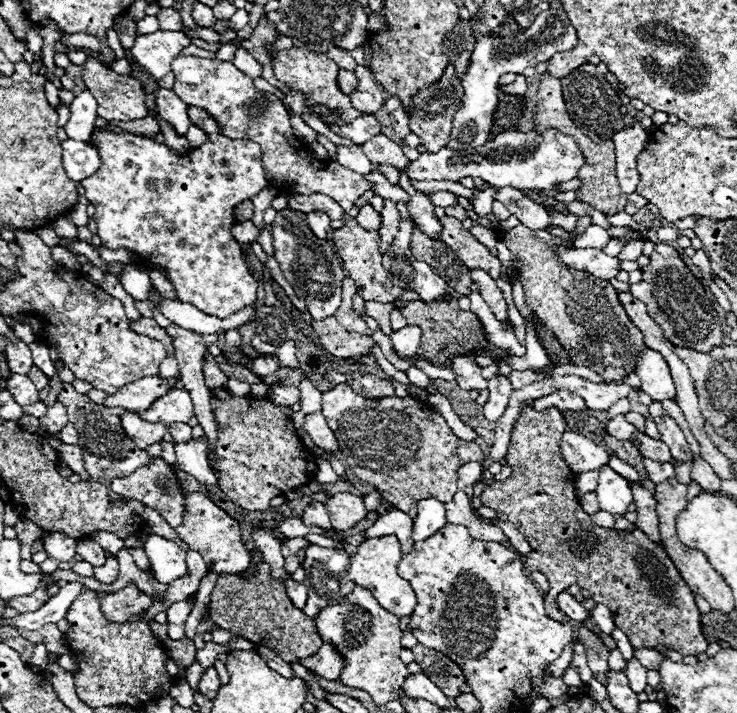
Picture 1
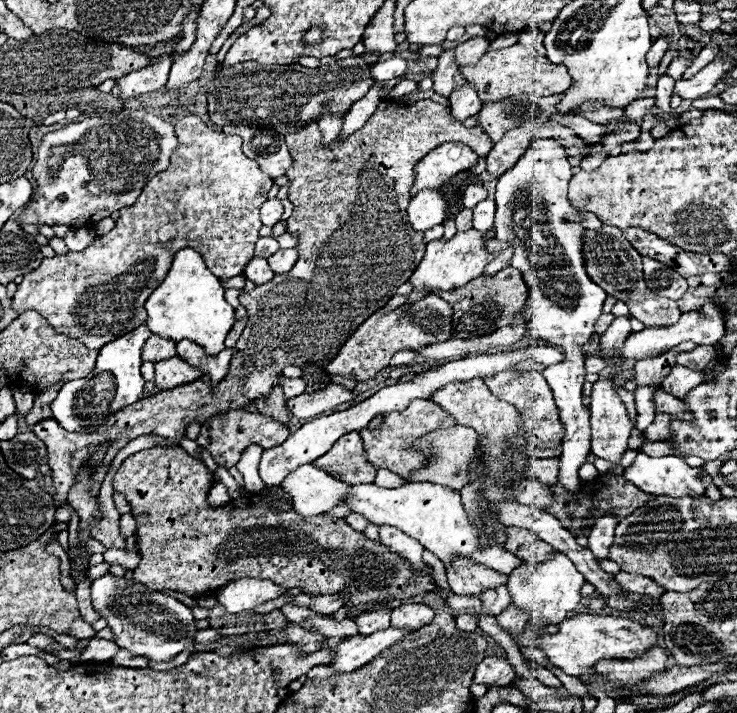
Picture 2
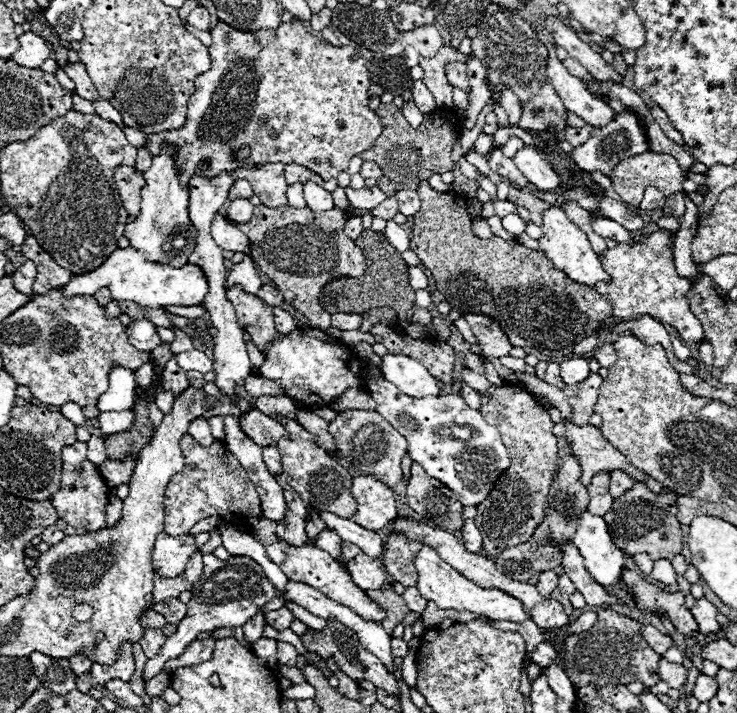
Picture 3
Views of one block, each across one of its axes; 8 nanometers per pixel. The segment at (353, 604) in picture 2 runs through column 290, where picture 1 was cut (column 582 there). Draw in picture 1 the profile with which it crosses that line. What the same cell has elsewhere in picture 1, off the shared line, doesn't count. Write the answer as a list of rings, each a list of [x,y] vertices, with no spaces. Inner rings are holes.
[[[524,406],[512,428],[506,454],[512,476],[486,486],[480,494],[482,506],[496,510],[500,520],[512,522],[526,536],[532,552],[524,558],[524,568],[526,572],[540,570],[548,578],[550,590],[546,596],[556,600],[570,584],[578,584],[594,594],[594,602],[610,608],[616,628],[628,636],[634,648],[664,646],[682,656],[706,652],[710,642],[702,634],[694,594],[662,544],[652,542],[638,528],[614,530],[594,526],[582,510],[574,490],[576,476],[560,452],[564,430],[566,422],[558,408],[538,412],[532,406]]]

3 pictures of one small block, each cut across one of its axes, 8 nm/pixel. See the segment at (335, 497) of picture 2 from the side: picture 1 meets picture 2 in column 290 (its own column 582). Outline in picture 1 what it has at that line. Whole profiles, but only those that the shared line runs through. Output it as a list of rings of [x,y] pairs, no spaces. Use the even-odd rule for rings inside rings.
[[[592,470],[592,472],[584,472],[584,474],[576,476],[576,482],[574,482],[576,496],[578,496],[578,498],[582,498],[584,494],[594,492],[596,482],[598,482],[598,472],[596,472],[596,470]]]

